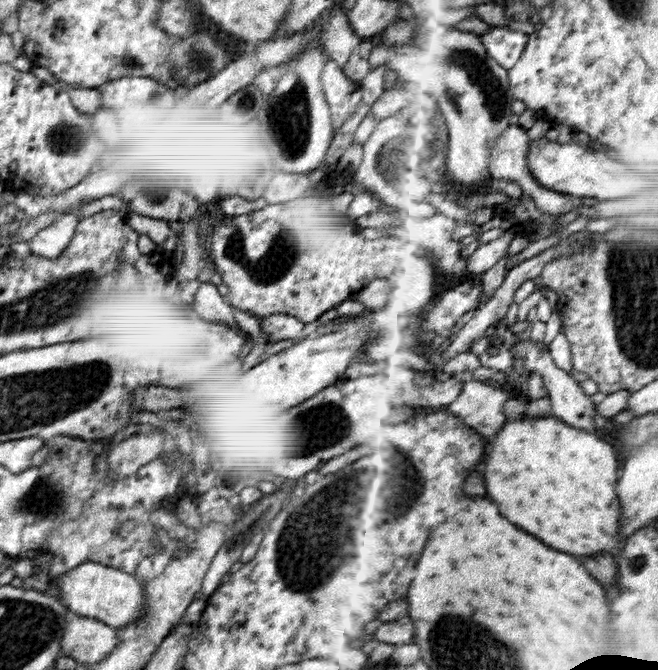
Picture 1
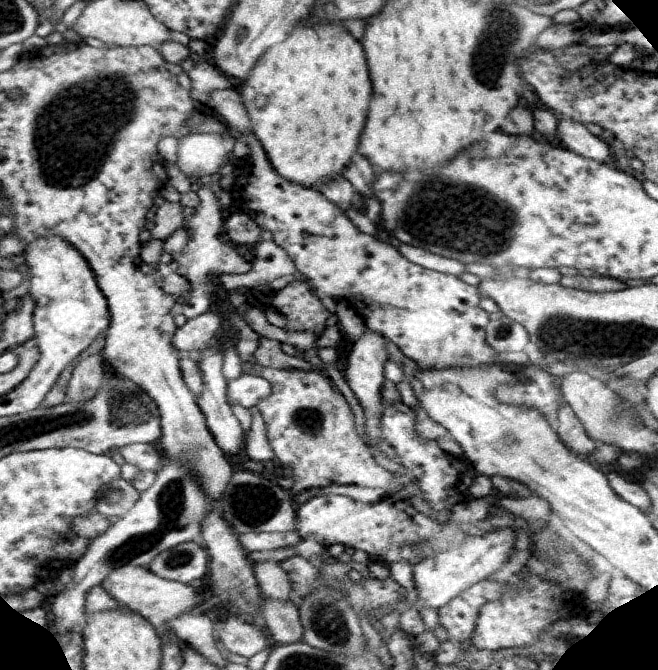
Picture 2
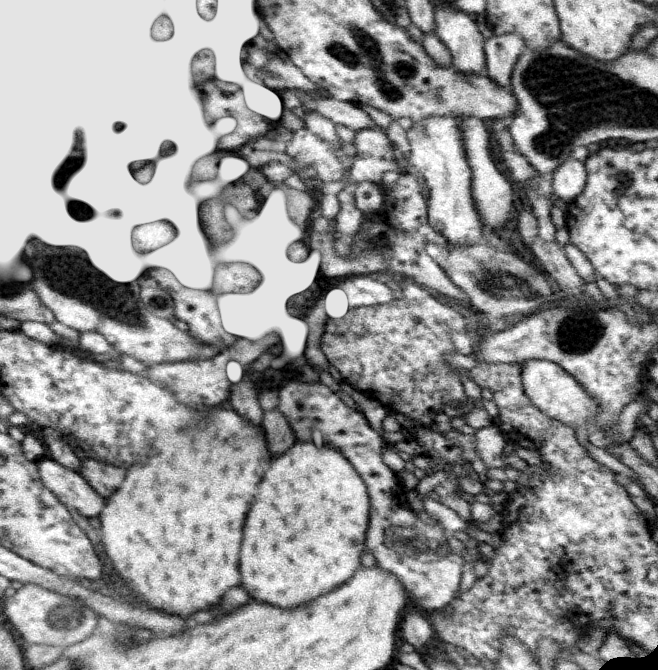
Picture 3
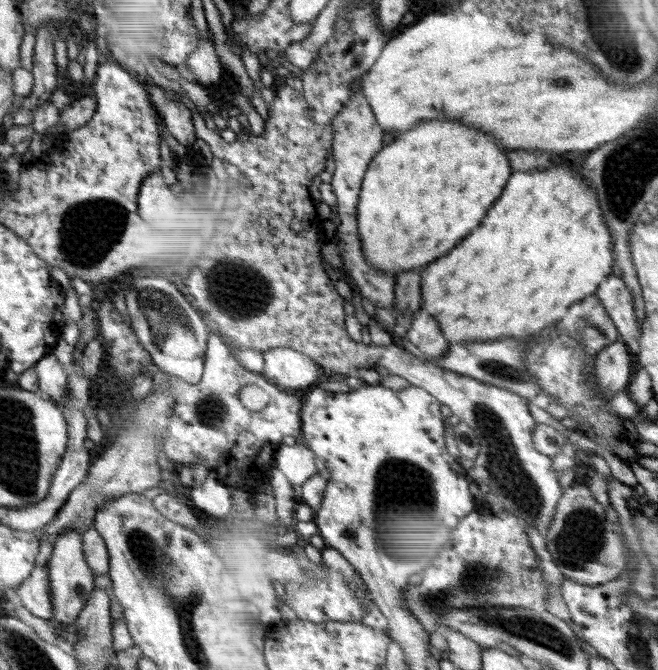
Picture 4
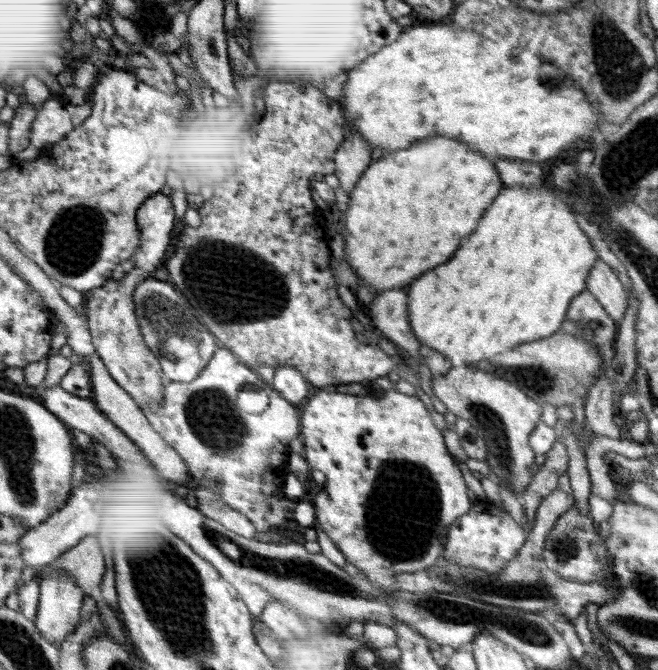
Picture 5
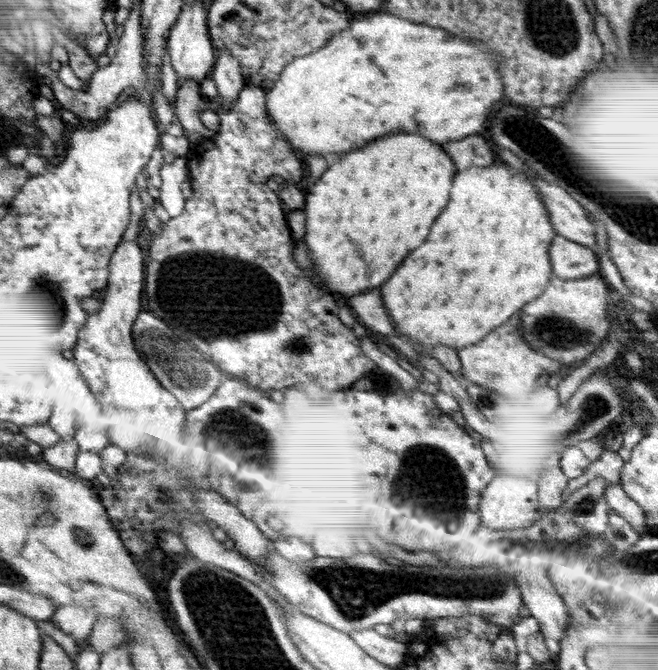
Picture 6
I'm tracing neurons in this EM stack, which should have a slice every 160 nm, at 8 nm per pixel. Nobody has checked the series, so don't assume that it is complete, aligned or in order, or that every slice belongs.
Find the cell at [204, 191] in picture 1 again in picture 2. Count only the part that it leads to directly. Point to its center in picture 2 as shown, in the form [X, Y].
[274, 584]

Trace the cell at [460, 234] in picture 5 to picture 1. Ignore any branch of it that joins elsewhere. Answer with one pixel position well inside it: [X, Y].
[559, 484]

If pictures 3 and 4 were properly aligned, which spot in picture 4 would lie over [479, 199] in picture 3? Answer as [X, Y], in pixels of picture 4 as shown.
[134, 387]

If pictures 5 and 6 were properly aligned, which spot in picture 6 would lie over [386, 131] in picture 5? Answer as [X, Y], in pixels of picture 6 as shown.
[339, 121]

